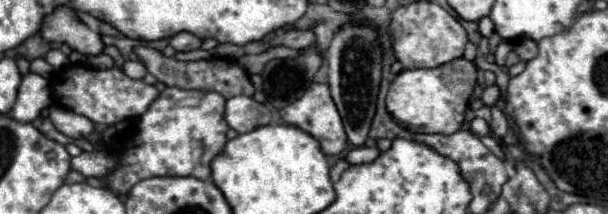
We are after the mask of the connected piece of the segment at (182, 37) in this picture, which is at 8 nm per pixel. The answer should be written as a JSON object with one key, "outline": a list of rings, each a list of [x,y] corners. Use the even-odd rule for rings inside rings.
{"outline":[[[180,32],[176,36],[170,38],[170,46],[174,50],[182,50],[182,52],[188,52],[188,50],[198,50],[202,46],[202,38],[190,34],[190,32]]]}

